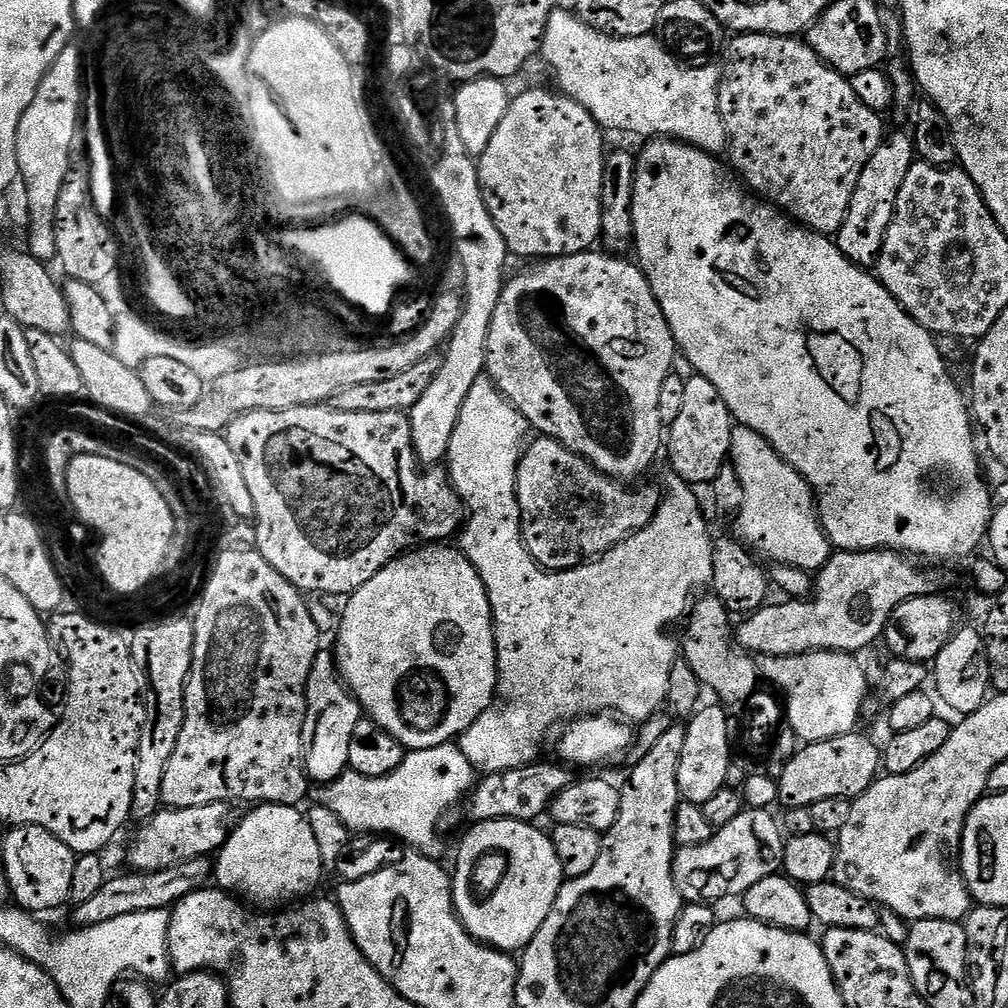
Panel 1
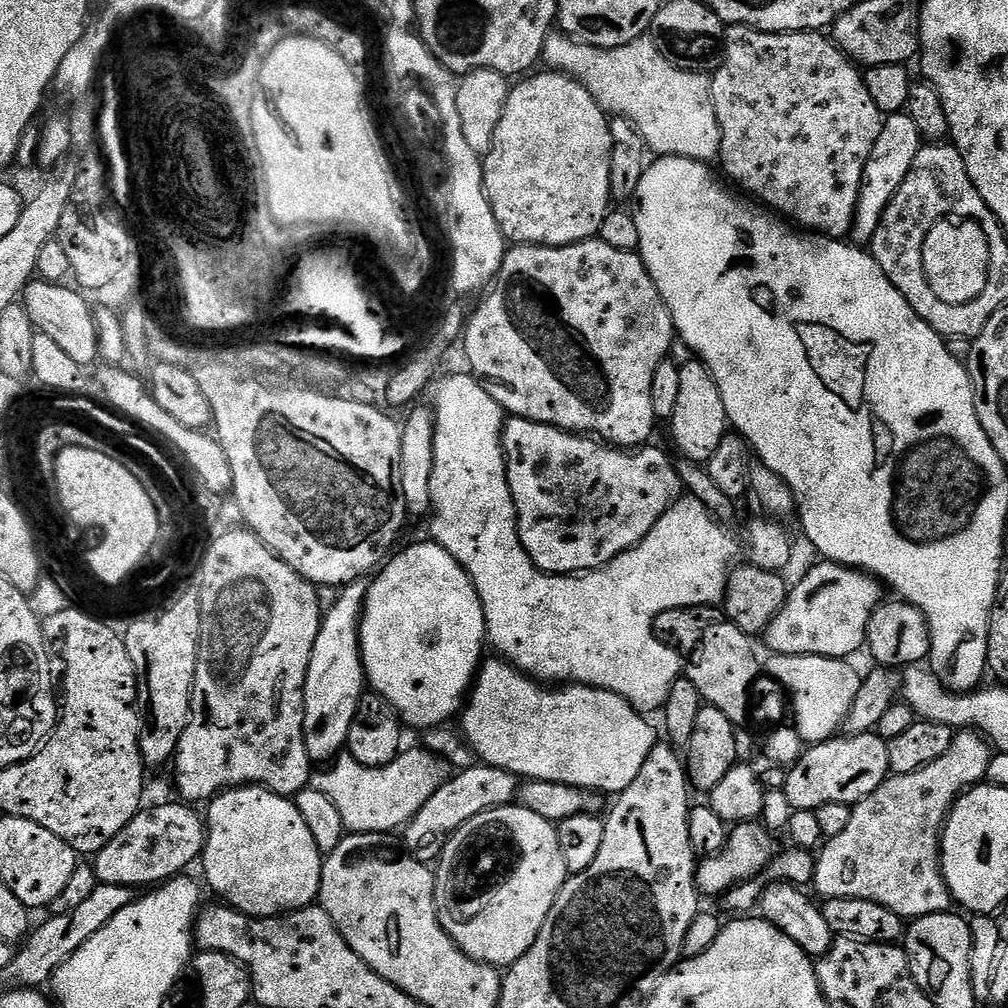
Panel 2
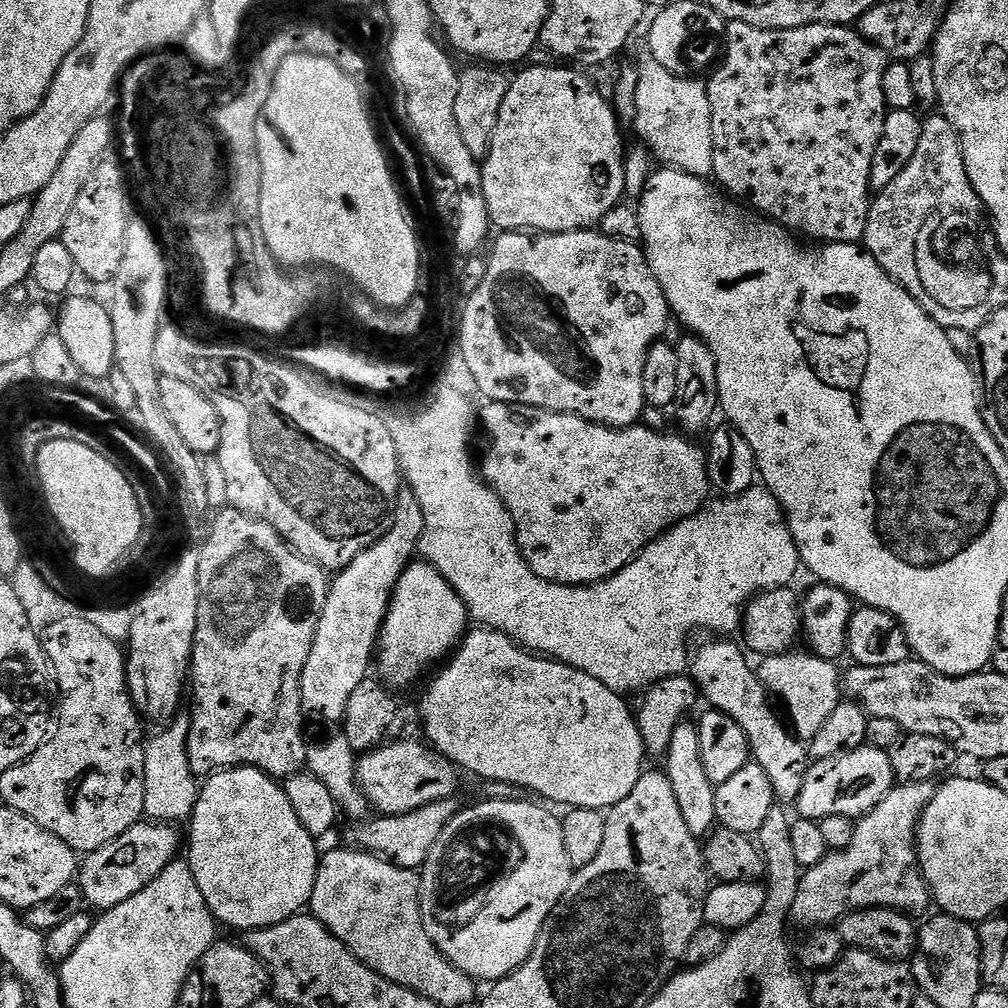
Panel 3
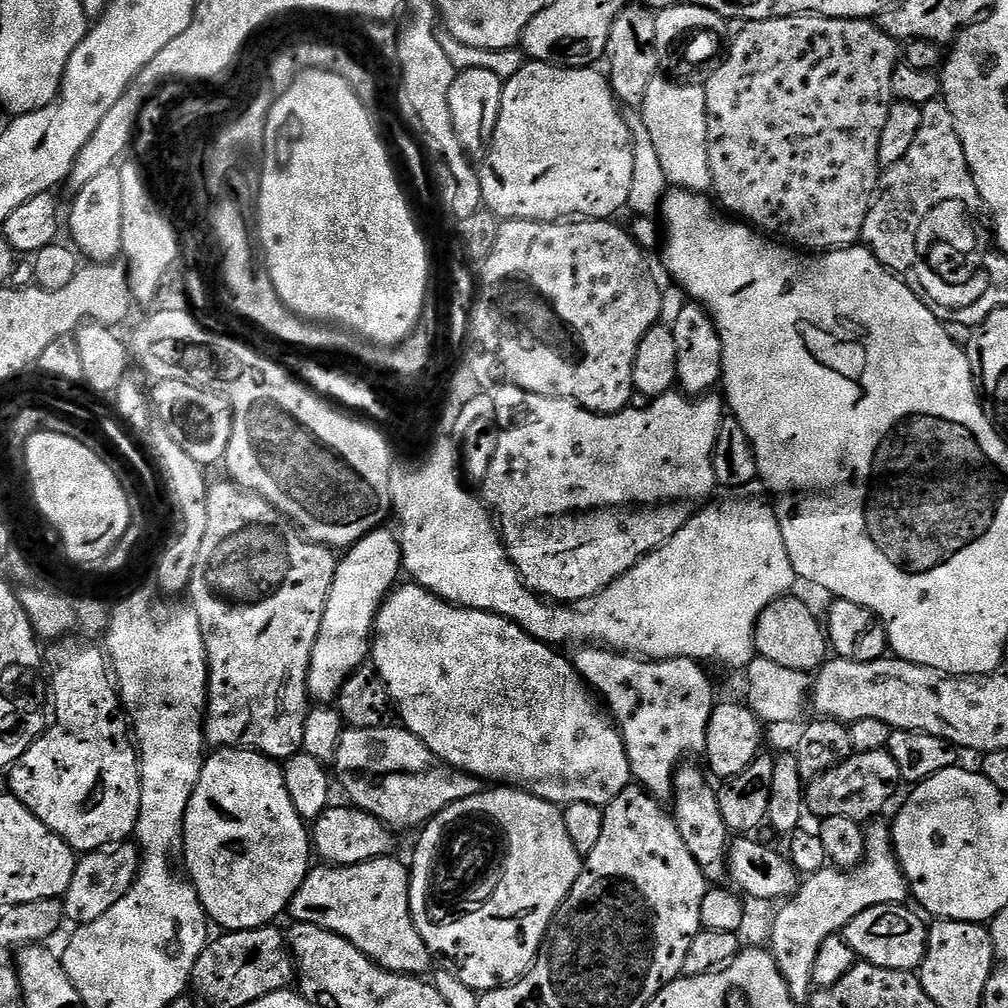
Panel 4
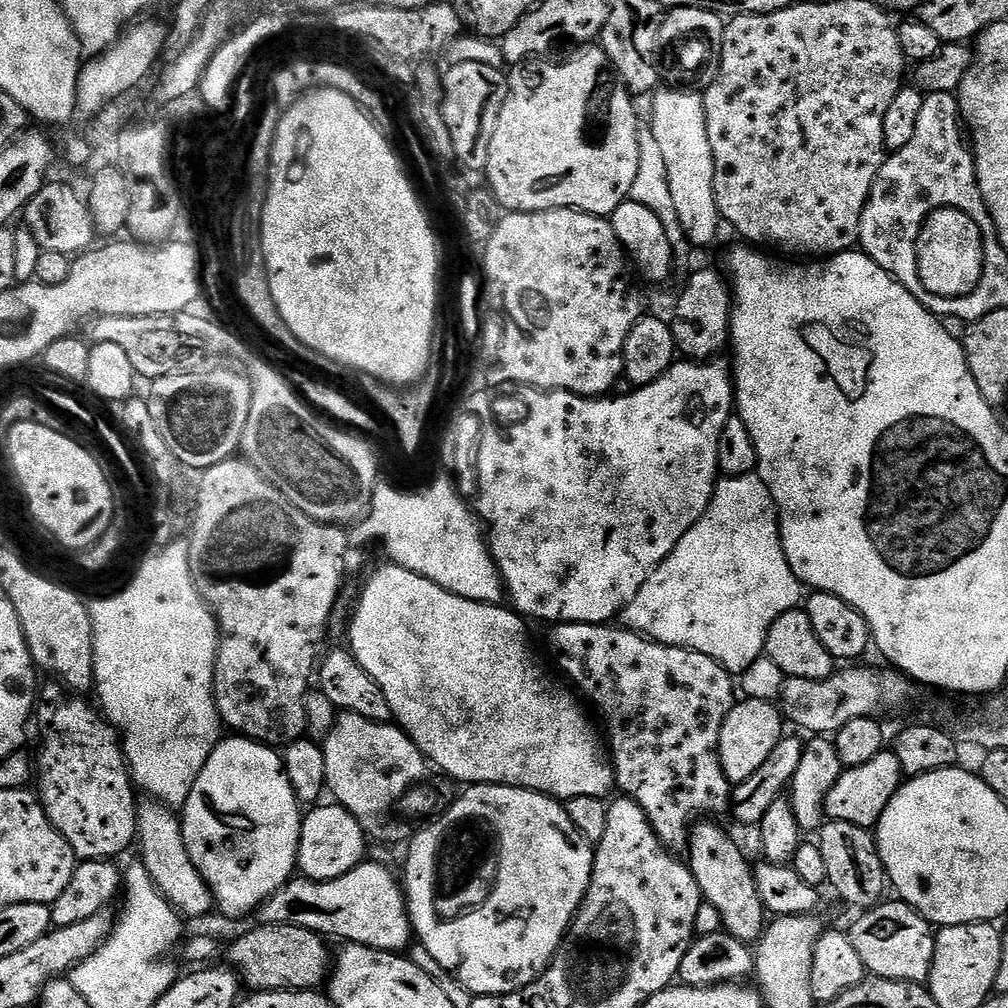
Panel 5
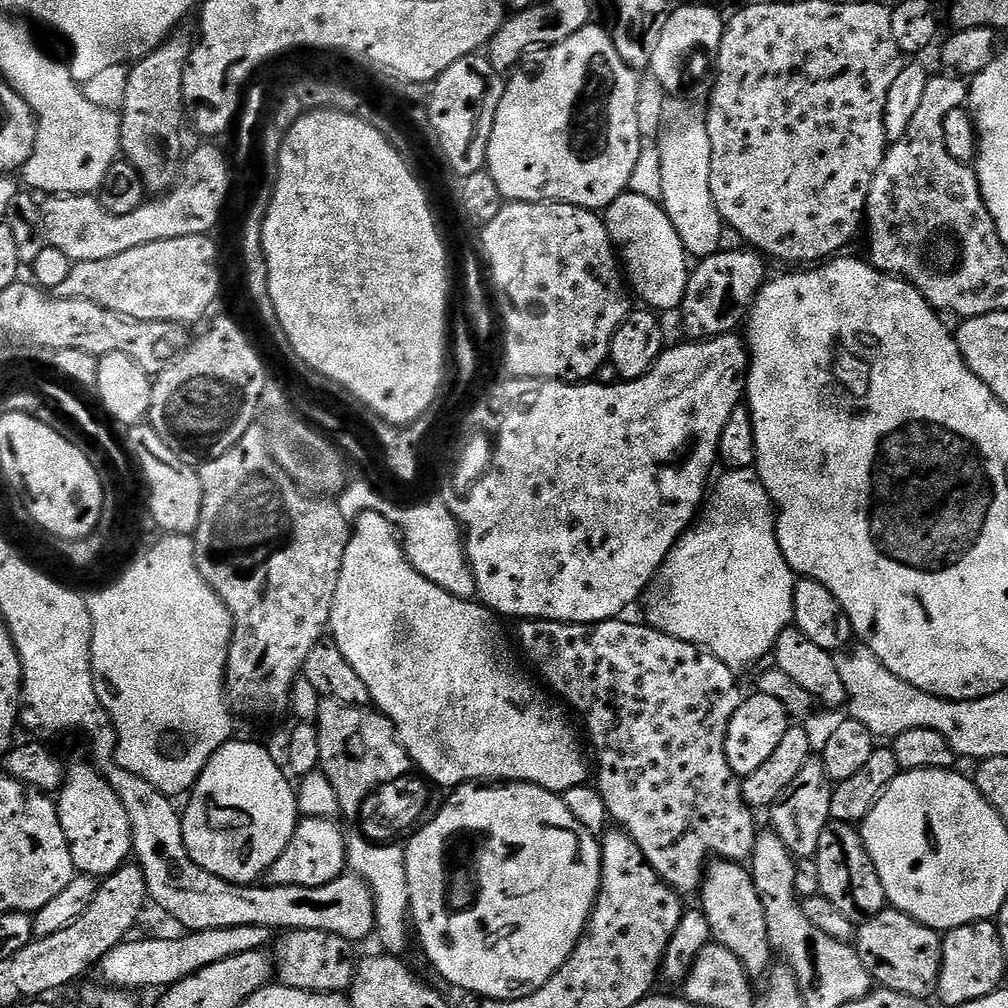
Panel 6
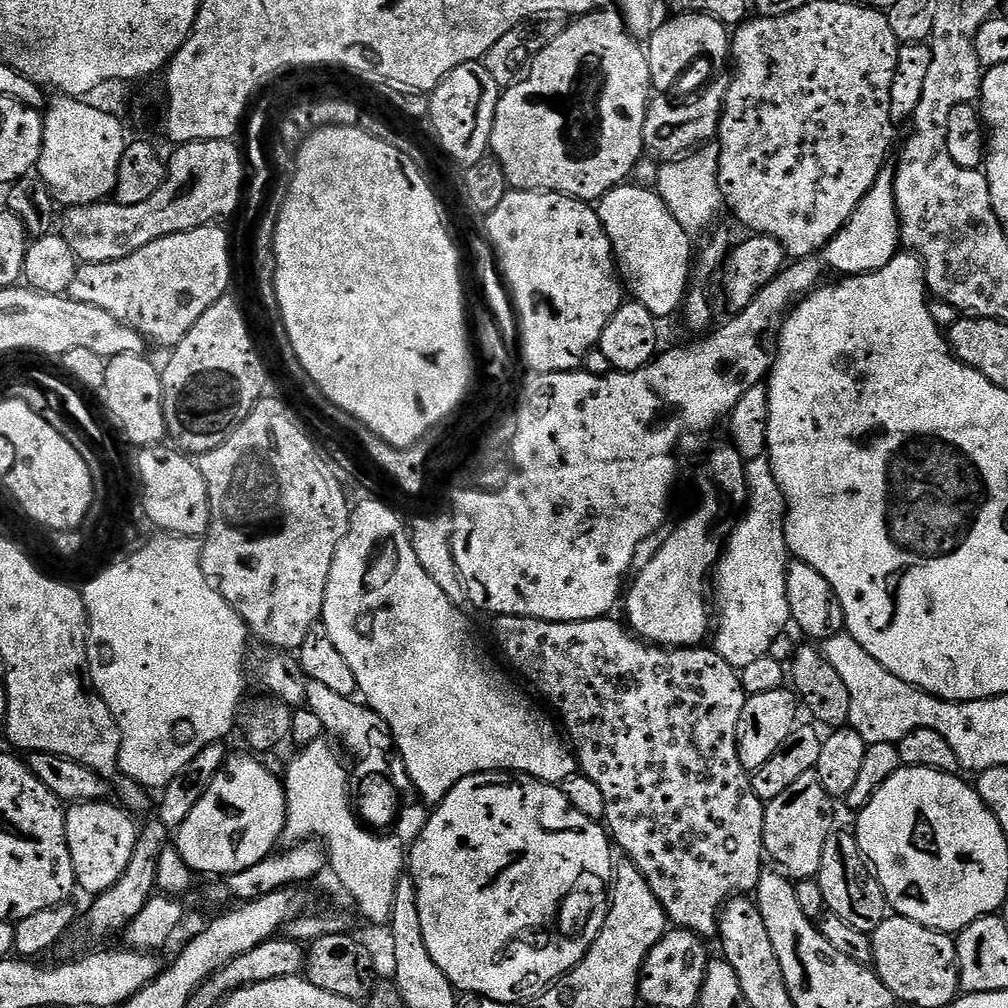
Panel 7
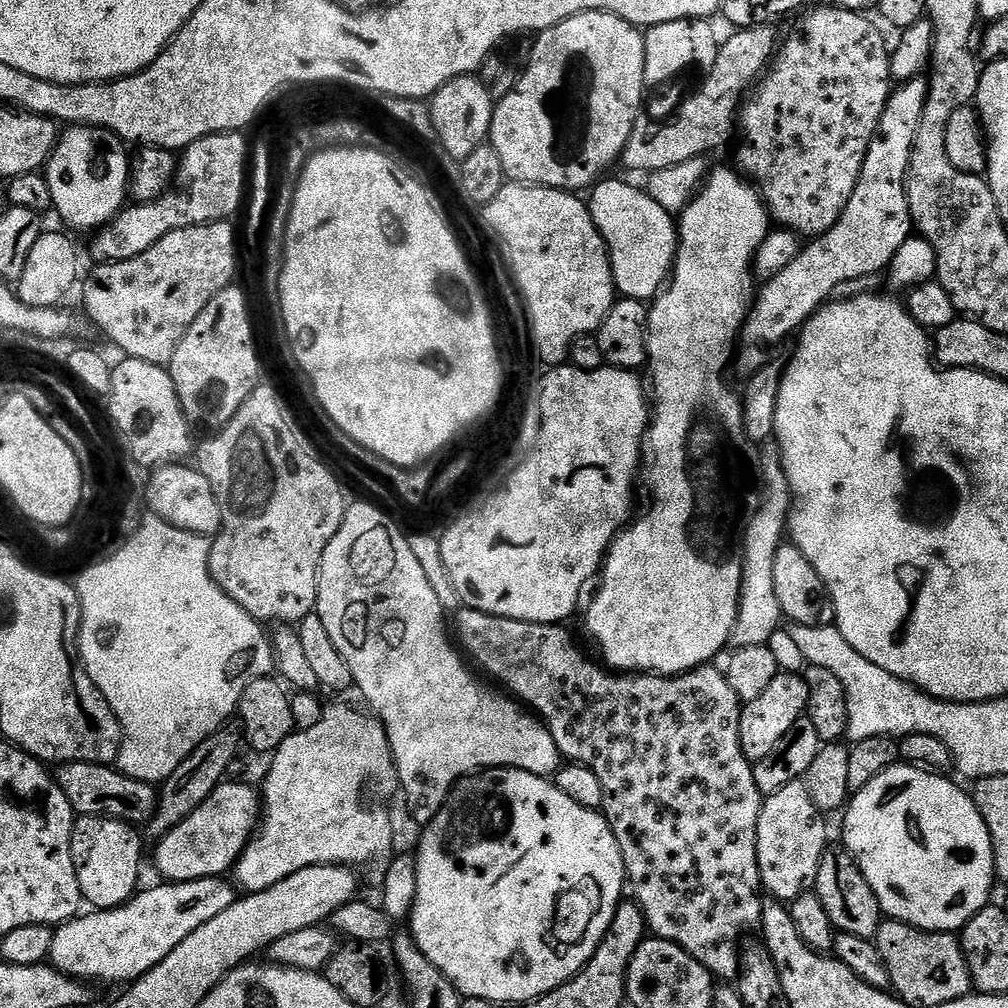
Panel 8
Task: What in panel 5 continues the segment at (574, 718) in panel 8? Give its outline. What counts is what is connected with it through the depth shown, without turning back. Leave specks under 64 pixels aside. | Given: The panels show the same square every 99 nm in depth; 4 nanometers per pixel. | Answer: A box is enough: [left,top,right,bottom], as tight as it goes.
[548,624,734,850]

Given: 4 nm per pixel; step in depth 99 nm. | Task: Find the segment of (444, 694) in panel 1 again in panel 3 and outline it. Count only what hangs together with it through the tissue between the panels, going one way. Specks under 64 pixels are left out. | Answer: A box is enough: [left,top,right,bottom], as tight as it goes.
[378,563,470,685]

